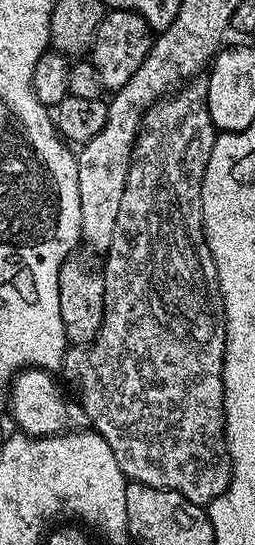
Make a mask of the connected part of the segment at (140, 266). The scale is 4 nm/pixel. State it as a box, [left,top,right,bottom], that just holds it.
[61,79,231,506]

